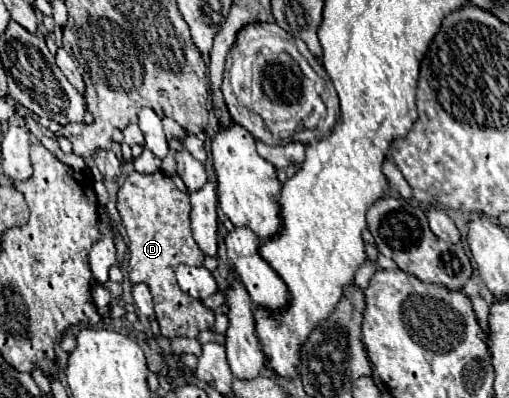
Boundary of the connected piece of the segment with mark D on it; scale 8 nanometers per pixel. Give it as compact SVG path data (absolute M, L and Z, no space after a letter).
M132 172L118 190L118 212L130 238L130 282L132 286L144 282L150 288L162 336L170 340L180 336L196 338L200 330L210 330L214 326L214 312L182 292L174 278L178 264L202 266L206 258L190 232L188 194L180 192L174 180L162 172Z

